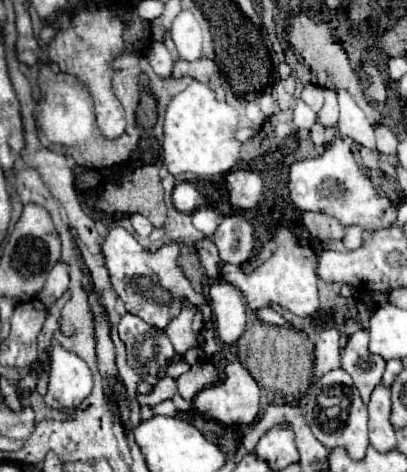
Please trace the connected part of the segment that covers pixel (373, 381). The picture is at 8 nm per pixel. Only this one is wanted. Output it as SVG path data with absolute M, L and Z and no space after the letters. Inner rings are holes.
M358 330L348 338L342 354L342 368L352 376L362 400L368 404L372 390L380 384L386 360L368 352L368 332Z

